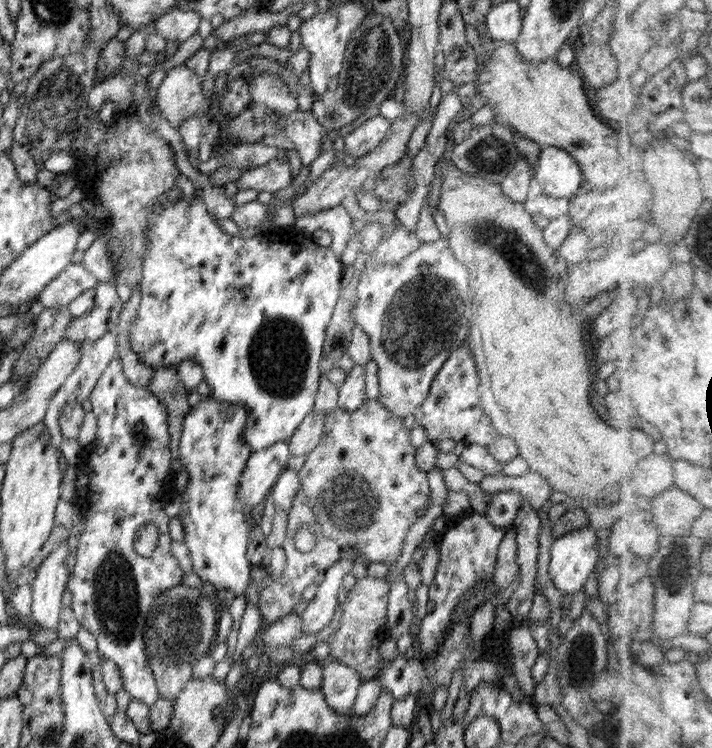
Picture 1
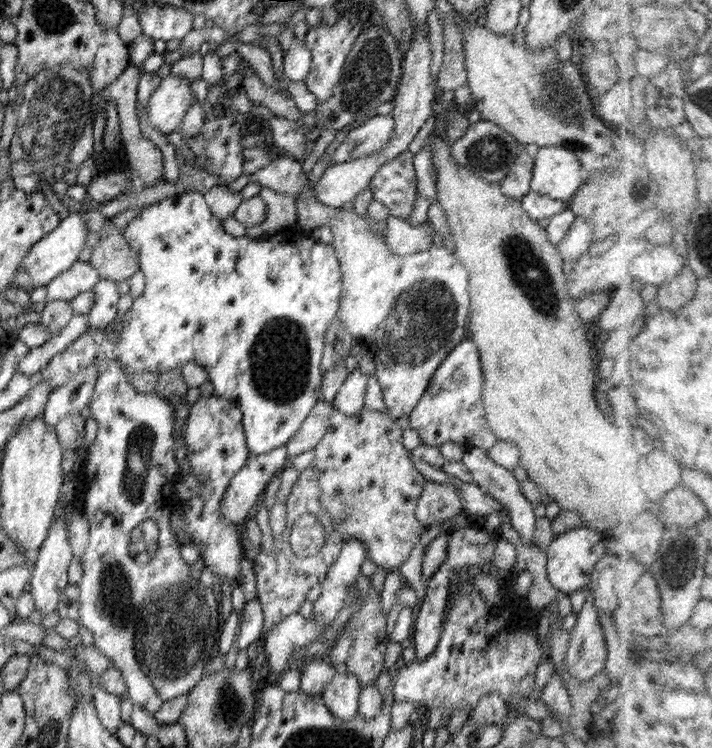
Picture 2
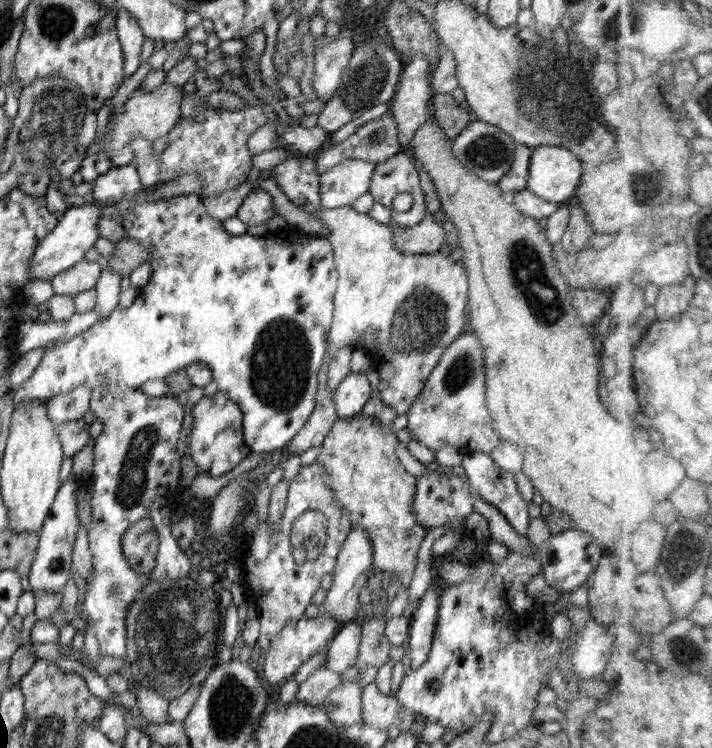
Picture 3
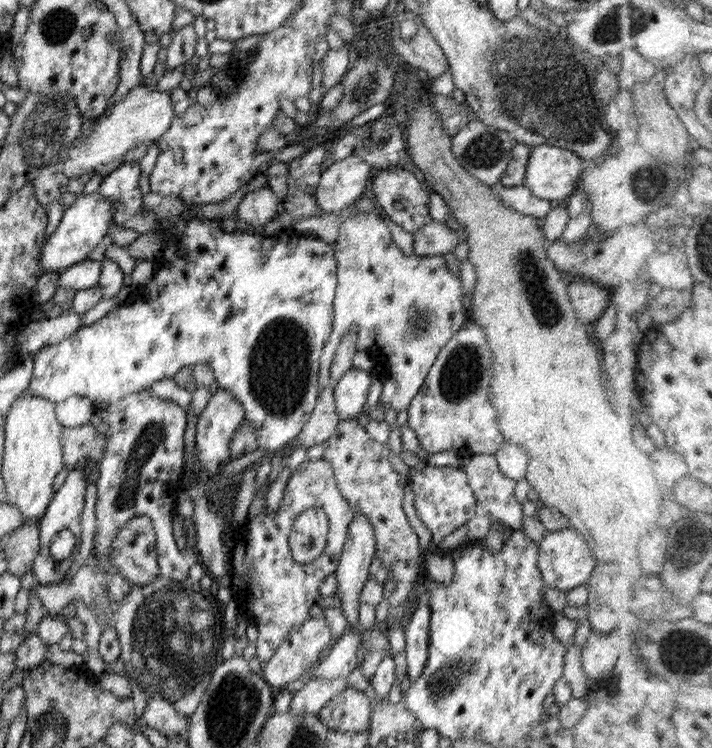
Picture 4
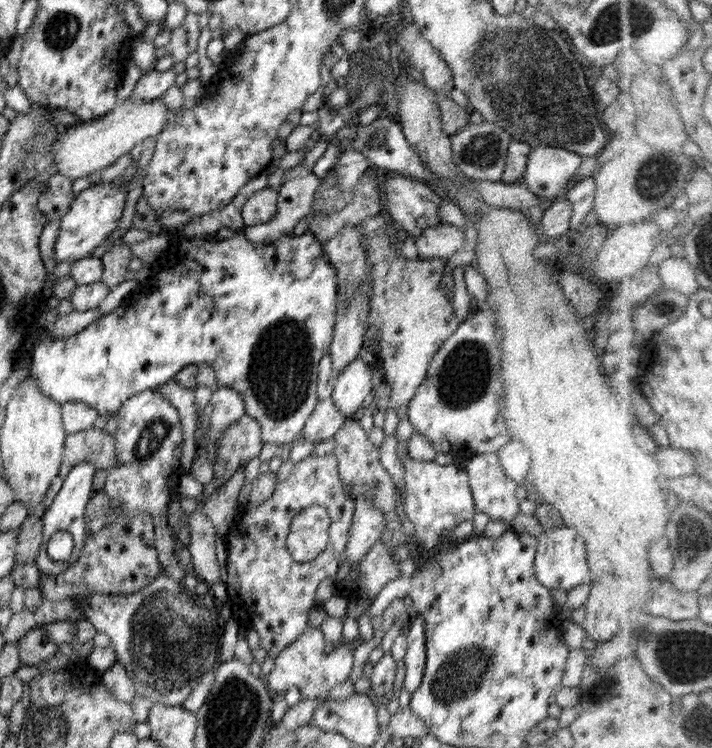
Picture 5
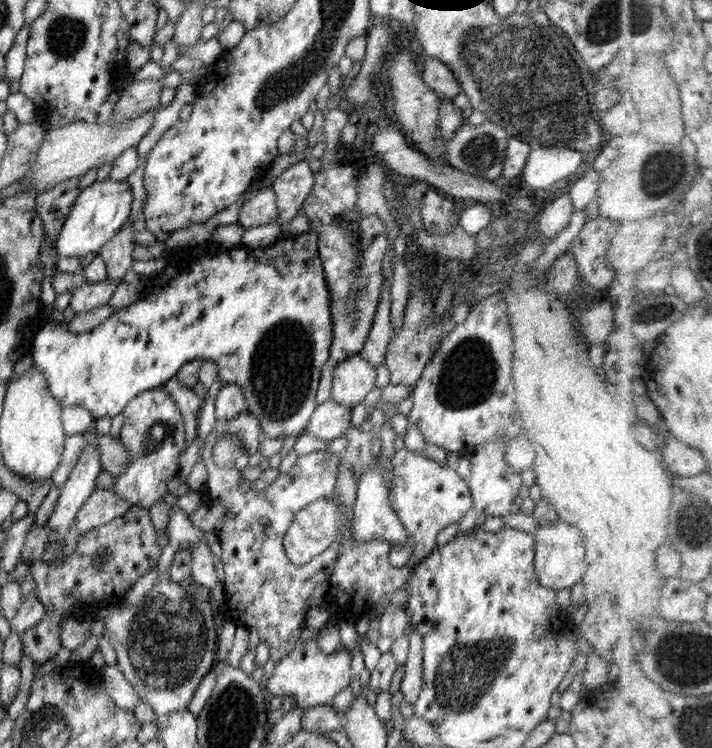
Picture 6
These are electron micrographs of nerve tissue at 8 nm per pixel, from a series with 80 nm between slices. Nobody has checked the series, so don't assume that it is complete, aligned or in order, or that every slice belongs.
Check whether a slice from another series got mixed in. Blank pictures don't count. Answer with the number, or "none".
none

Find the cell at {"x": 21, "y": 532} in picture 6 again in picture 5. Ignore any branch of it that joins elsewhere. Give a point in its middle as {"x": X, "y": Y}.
{"x": 2, "y": 559}

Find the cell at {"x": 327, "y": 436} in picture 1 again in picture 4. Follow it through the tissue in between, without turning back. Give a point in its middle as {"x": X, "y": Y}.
{"x": 363, "y": 470}

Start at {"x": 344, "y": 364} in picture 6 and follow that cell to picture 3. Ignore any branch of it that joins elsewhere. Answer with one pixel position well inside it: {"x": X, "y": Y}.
{"x": 351, "y": 397}

